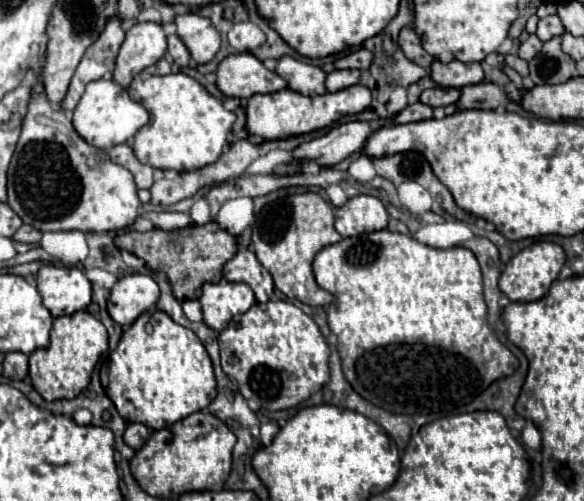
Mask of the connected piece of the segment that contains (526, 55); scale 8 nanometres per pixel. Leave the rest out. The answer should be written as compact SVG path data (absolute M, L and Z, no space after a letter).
M530 35L530 37L528 37L528 39L526 39L522 45L520 45L518 55L520 55L522 59L530 61L532 57L536 57L538 49L542 49L542 41L538 41L538 37L536 37L536 35Z

